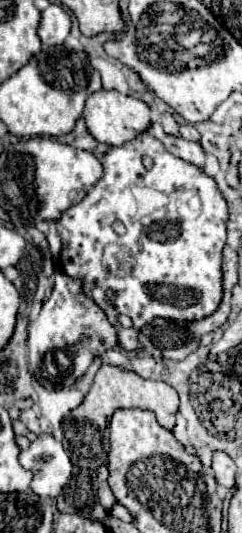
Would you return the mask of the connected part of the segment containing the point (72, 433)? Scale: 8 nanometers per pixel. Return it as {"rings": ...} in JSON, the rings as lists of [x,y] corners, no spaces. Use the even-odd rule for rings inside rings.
{"rings":[[[101,365],[101,369],[95,375],[95,383],[91,391],[87,393],[85,401],[73,409],[63,419],[63,441],[67,445],[67,453],[71,457],[73,465],[97,471],[99,467],[107,465],[109,459],[109,419],[117,409],[143,409],[153,411],[157,417],[157,423],[169,431],[175,427],[175,415],[179,411],[179,395],[177,391],[161,381],[149,381],[135,373],[123,371],[113,365]]]}

